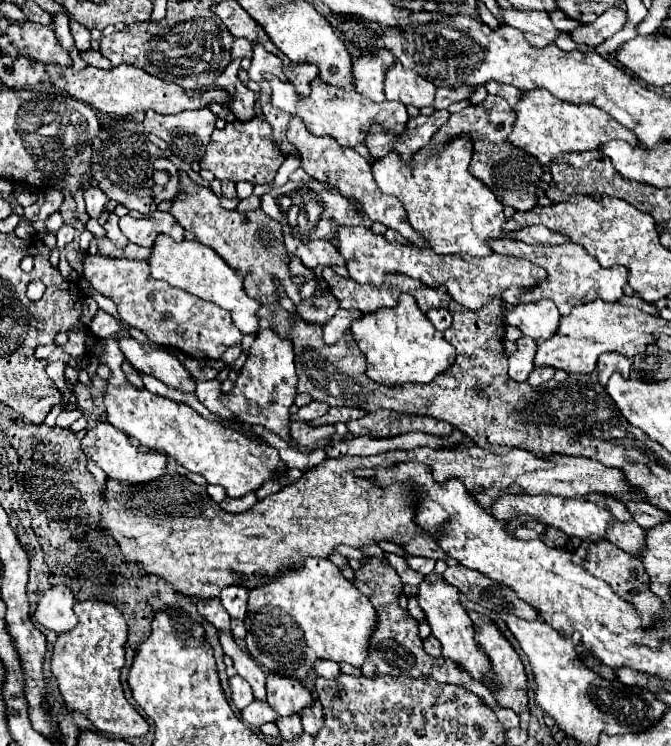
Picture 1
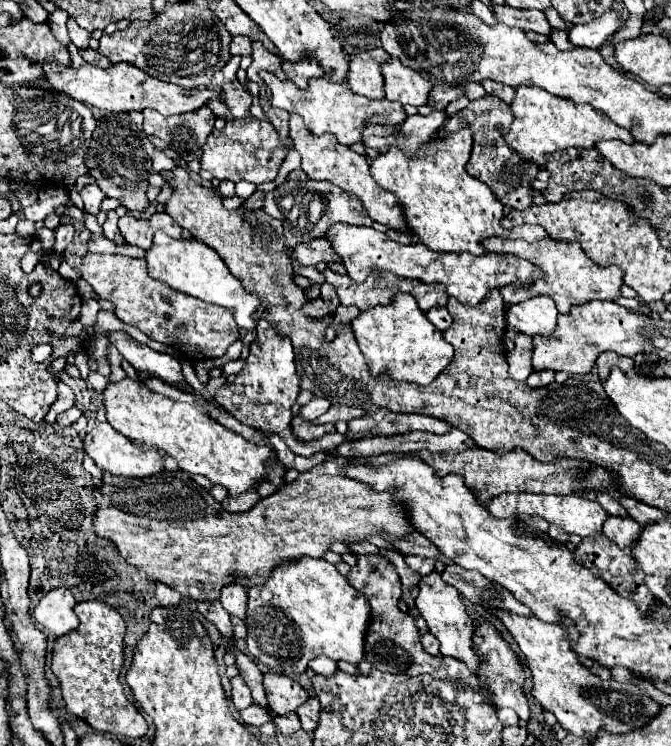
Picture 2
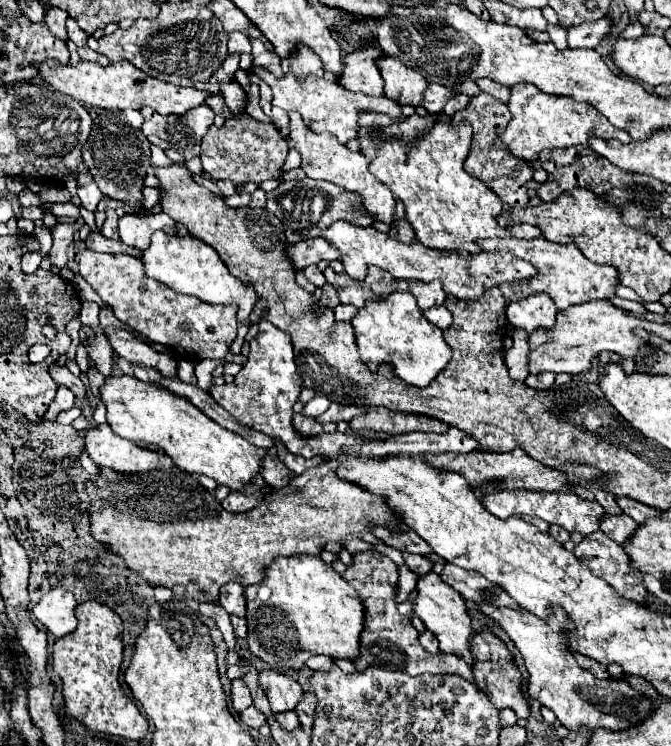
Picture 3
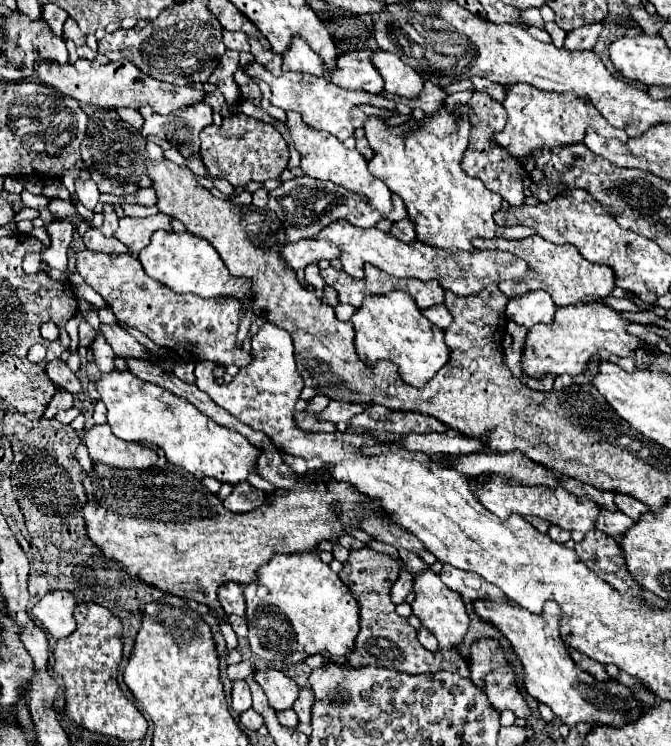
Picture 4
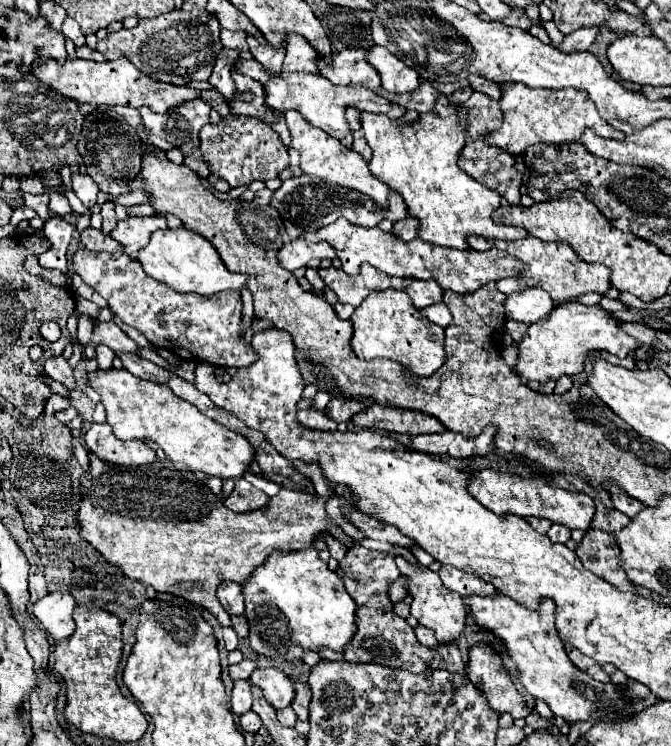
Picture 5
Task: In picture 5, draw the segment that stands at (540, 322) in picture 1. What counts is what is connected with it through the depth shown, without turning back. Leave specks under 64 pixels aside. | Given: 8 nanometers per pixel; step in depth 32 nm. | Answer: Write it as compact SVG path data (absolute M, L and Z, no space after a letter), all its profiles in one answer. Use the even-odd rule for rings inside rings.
M528 288L524 292L514 292L512 296L506 298L506 318L524 322L524 324L534 324L536 320L544 320L552 312L552 298L548 292L542 288Z

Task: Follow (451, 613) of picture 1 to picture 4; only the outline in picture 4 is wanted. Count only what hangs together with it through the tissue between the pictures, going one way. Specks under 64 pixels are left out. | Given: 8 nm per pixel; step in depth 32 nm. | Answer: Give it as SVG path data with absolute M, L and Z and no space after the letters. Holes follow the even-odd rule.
M426 570L422 574L414 574L414 592L416 592L416 600L412 602L412 614L420 618L422 626L428 628L436 640L440 642L440 650L458 650L464 644L464 636L468 632L470 626L470 618L466 614L466 606L460 594L452 592L438 574L434 574L432 570Z

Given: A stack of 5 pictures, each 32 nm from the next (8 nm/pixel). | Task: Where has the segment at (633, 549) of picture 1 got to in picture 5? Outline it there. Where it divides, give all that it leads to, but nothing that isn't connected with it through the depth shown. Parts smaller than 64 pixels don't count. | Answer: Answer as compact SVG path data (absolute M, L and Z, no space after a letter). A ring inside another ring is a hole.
M600 502L596 504L596 516L592 520L592 526L598 530L606 530L610 534L620 532L622 528L626 528L630 524L630 518L618 510L610 510L606 506L602 506Z

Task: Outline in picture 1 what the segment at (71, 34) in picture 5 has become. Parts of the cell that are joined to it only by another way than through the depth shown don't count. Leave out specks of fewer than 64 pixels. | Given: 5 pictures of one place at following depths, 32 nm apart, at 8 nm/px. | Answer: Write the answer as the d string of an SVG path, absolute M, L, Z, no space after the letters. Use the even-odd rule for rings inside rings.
M70 20L70 30L72 30L72 36L76 40L76 48L80 52L90 50L90 30L84 28L82 24L78 24L76 20Z

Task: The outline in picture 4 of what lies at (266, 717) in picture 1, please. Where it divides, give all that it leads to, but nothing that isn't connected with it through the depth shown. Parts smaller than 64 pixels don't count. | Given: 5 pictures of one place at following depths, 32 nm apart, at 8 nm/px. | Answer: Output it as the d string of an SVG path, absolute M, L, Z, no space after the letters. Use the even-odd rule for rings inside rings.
M248 708L246 712L240 714L240 722L242 722L248 730L258 730L258 728L264 724L264 718L262 718L254 708Z

